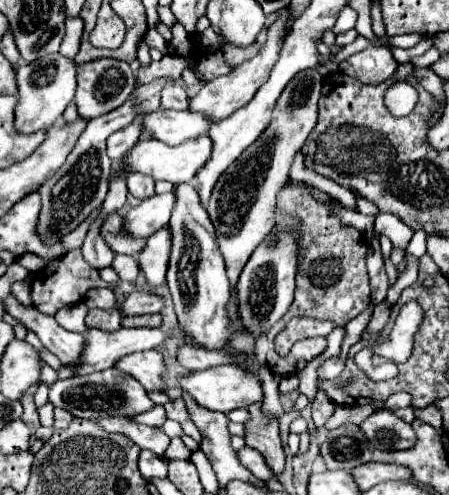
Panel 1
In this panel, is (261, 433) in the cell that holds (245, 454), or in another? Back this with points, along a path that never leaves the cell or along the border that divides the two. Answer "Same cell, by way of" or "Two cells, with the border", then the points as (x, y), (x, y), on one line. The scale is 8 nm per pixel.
Two cells, with the border (246, 446), (253, 448), (253, 450), (258, 450), (264, 456), (265, 462), (267, 463), (269, 470), (273, 470), (273, 474), (276, 475)

